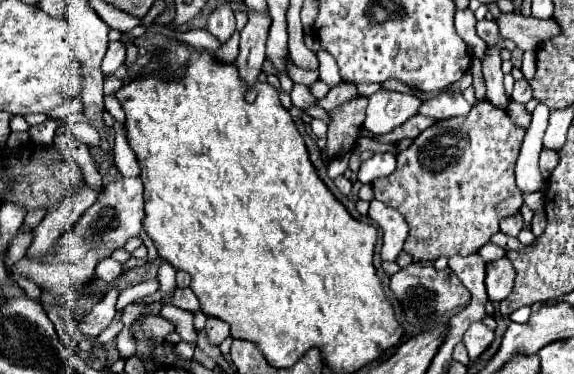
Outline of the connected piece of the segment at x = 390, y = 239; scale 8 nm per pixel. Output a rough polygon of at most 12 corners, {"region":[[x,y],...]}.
{"region":[[372,200],[368,216],[382,228],[382,260],[394,262],[408,224],[394,208]]}

